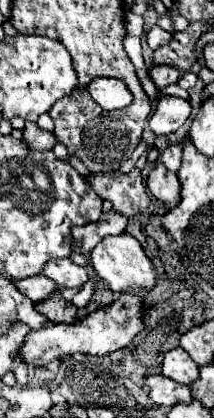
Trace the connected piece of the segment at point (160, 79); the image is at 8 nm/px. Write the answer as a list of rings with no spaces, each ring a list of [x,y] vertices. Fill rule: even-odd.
[[[163,64],[163,66],[155,66],[151,72],[149,72],[153,84],[157,88],[165,88],[169,84],[175,84],[181,76],[181,70],[175,68],[175,66],[169,66],[169,64]]]

